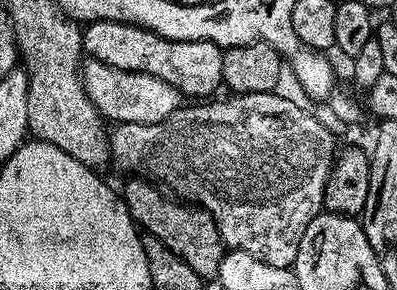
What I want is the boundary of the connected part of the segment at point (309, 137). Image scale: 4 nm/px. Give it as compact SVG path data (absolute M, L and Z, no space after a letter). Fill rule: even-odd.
M264 91L263 93L236 94L233 99L221 99L218 103L213 101L199 101L195 107L183 105L171 117L154 123L118 123L108 132L109 136L109 158L112 166L117 166L121 171L140 172L142 176L148 177L152 182L160 185L166 192L172 193L178 200L188 201L190 204L203 208L215 221L215 225L221 234L221 241L226 248L251 253L259 261L276 267L292 268L295 257L299 253L299 241L301 235L307 229L309 222L316 215L322 214L324 203L325 186L328 183L330 171L333 168L335 148L333 142L335 136L329 132L319 120L307 109L299 109L294 102L288 102L286 98L276 95L275 91Z

